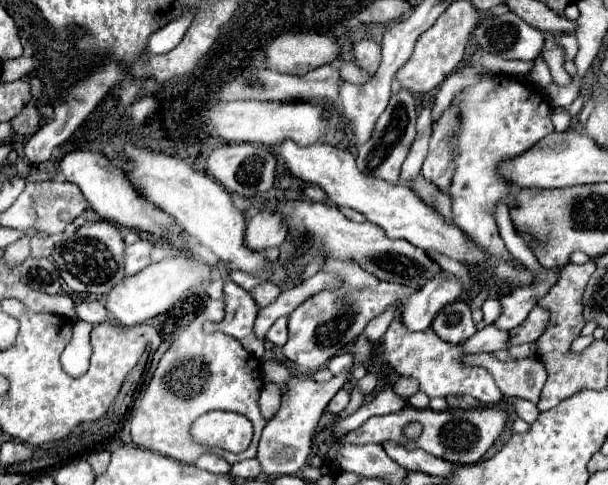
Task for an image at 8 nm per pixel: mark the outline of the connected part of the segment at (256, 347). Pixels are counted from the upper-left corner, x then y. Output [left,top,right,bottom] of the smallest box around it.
[220,282,264,358]

